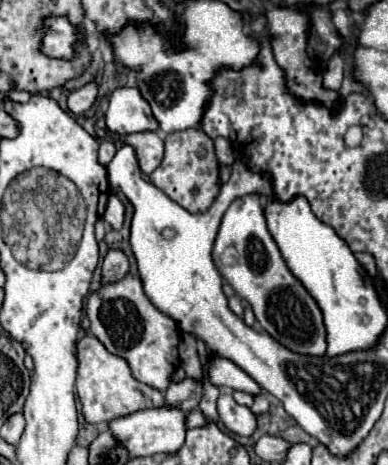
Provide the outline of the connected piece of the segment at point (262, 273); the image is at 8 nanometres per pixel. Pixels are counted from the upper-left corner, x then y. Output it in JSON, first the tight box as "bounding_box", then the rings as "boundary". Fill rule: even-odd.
{"bounding_box":[213,195,327,355],"boundary":[[[245,195],[235,199],[221,219],[221,227],[213,245],[213,261],[221,277],[245,299],[261,327],[277,337],[281,345],[305,355],[323,355],[327,349],[327,335],[321,311],[301,281],[287,269],[277,243],[267,231],[263,209],[257,195]],[[227,247],[237,249],[235,265],[223,265],[221,255]]]}

